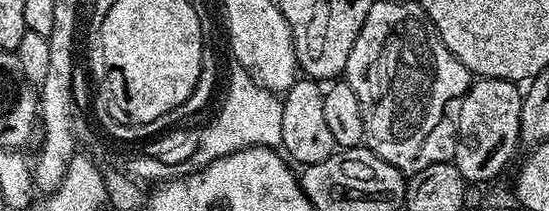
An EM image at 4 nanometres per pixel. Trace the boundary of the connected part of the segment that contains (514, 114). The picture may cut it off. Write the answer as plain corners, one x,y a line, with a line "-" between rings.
484,77
475,80
468,92
460,98
460,104
457,106
458,113
456,112
458,142
454,148
452,160
454,166
460,171
460,175
464,175
467,183
492,180
513,159
514,152
520,149
518,136
520,135
520,111
523,96
523,90
515,82

